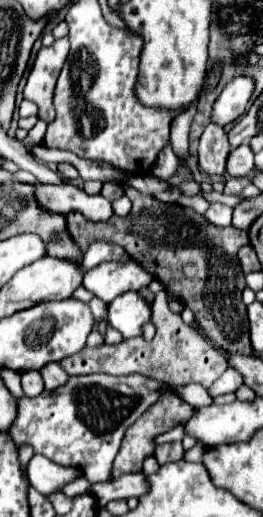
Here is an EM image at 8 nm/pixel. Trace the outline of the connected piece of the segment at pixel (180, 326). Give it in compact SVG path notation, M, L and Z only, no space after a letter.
M157 294L155 298L157 302L153 304L153 324L157 326L157 334L151 342L143 340L141 336L139 338L129 338L129 340L123 340L121 344L117 346L99 346L99 348L83 348L79 354L73 354L71 358L65 358L61 360L61 366L65 368L67 374L75 376L75 374L95 374L95 372L103 372L103 374L109 374L109 376L127 376L127 374L145 374L145 376L151 376L151 378L157 378L161 382L167 382L167 384L173 384L173 386L183 386L183 384L189 384L189 382L197 382L201 386L211 386L225 370L227 370L227 356L225 356L225 350L219 350L219 346L213 346L211 340L203 338L203 334L195 332L193 328L189 328L183 320L181 320L181 314L175 314L171 312L169 304L167 304L167 294Z

